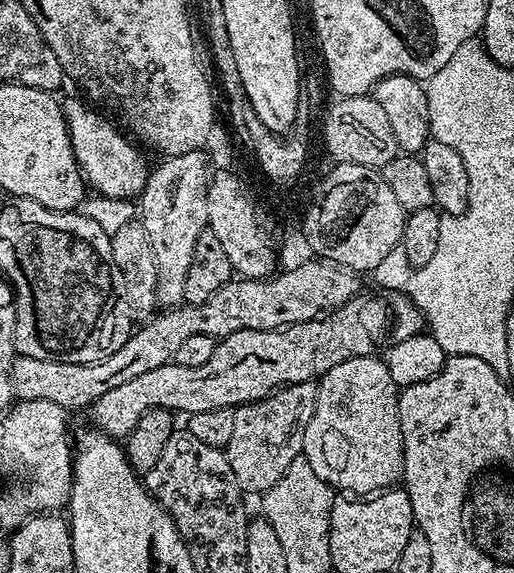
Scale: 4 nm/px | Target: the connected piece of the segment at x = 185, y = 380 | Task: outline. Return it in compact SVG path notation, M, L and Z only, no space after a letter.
M390 291L386 297L386 305L391 309L382 309L382 301L378 297L359 295L348 304L340 306L332 313L325 314L316 321L305 321L289 325L283 329L272 331L236 331L232 335L221 338L215 344L212 356L200 367L180 367L173 363L161 365L152 371L144 371L144 375L136 375L128 383L120 383L120 387L112 387L92 406L94 412L93 428L108 437L124 439L134 430L140 421L140 415L149 409L169 409L175 415L189 415L196 411L216 411L217 409L234 409L253 401L262 401L269 393L281 389L283 385L295 385L305 381L320 379L332 367L344 363L353 357L372 357L379 352L381 341L389 342L400 339L412 339L412 335L423 332L424 318L422 313L404 293Z

